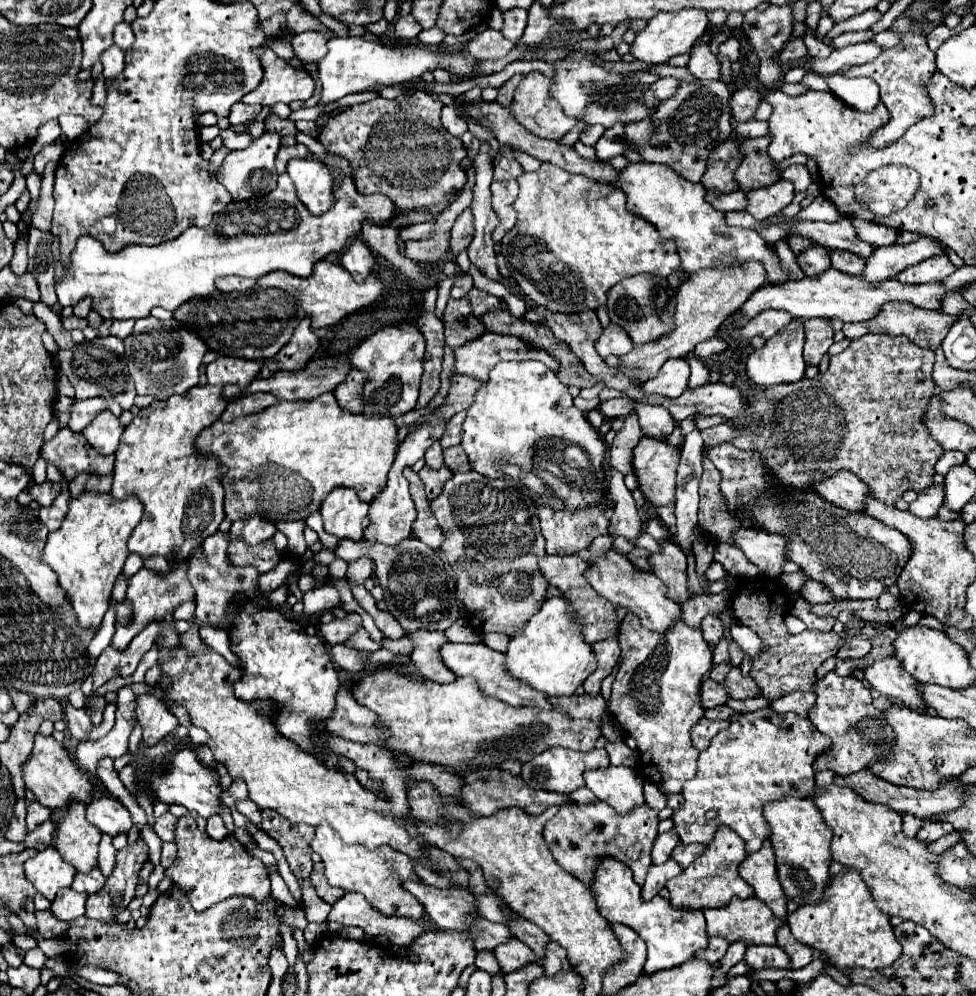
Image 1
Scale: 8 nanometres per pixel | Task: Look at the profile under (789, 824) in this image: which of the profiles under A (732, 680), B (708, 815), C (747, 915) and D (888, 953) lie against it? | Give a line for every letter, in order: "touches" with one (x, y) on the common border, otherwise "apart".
A: apart
B: touches (771, 802)
C: apart
D: touches (822, 895)

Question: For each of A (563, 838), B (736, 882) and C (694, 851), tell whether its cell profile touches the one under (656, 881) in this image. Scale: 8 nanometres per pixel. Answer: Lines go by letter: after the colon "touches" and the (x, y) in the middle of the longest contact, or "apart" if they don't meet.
A: touches (646, 875)
B: touches (672, 877)
C: touches (677, 862)

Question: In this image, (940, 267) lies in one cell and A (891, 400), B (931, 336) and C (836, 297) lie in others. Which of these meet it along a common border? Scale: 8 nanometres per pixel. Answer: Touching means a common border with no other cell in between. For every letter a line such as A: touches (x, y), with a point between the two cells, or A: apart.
A: apart
B: apart
C: touches (918, 283)

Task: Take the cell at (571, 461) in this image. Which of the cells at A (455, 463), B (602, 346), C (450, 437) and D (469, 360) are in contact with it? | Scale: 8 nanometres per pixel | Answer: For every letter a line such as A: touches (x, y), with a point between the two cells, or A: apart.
A: touches (466, 456)
B: apart
C: touches (462, 425)
D: touches (520, 361)

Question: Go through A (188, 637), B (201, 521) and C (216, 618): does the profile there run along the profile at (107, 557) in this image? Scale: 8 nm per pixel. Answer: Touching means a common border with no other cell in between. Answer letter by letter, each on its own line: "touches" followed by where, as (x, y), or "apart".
A: apart
B: touches (138, 521)
C: apart

